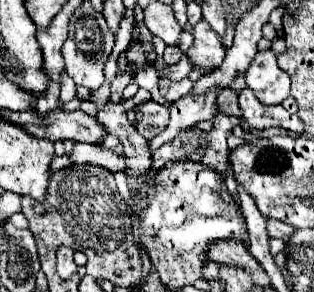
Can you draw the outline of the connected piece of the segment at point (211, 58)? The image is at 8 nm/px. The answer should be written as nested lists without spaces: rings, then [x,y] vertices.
[[[205,18],[199,20],[199,24],[193,28],[193,36],[195,36],[195,42],[187,50],[187,58],[193,70],[201,74],[217,70],[225,58],[225,48]]]

